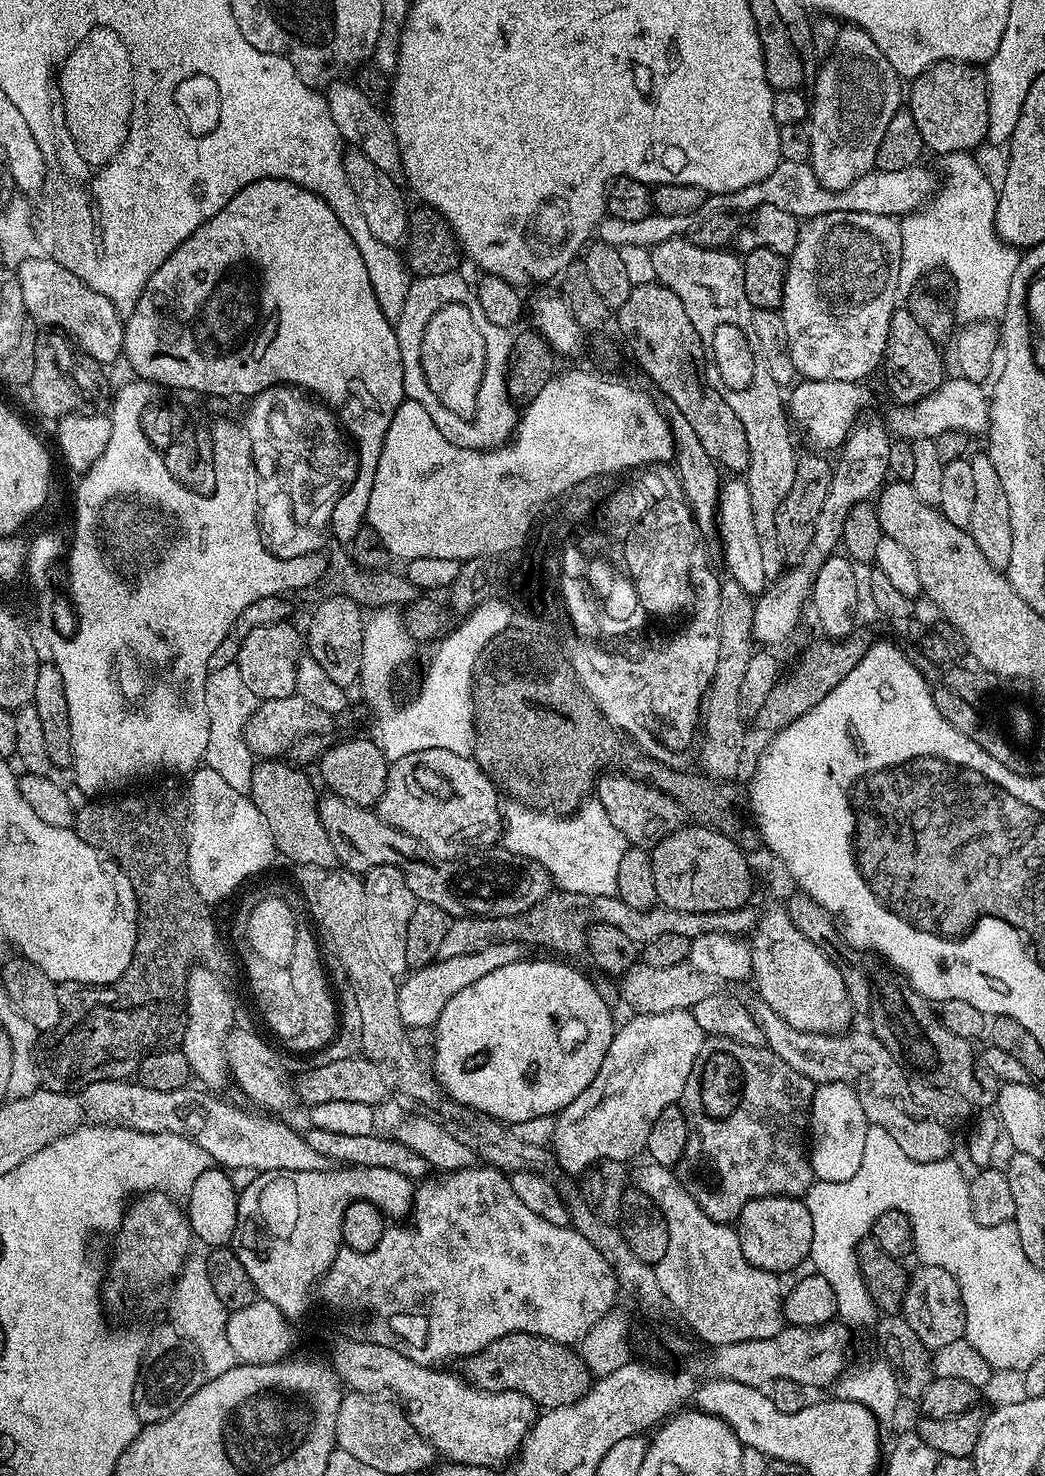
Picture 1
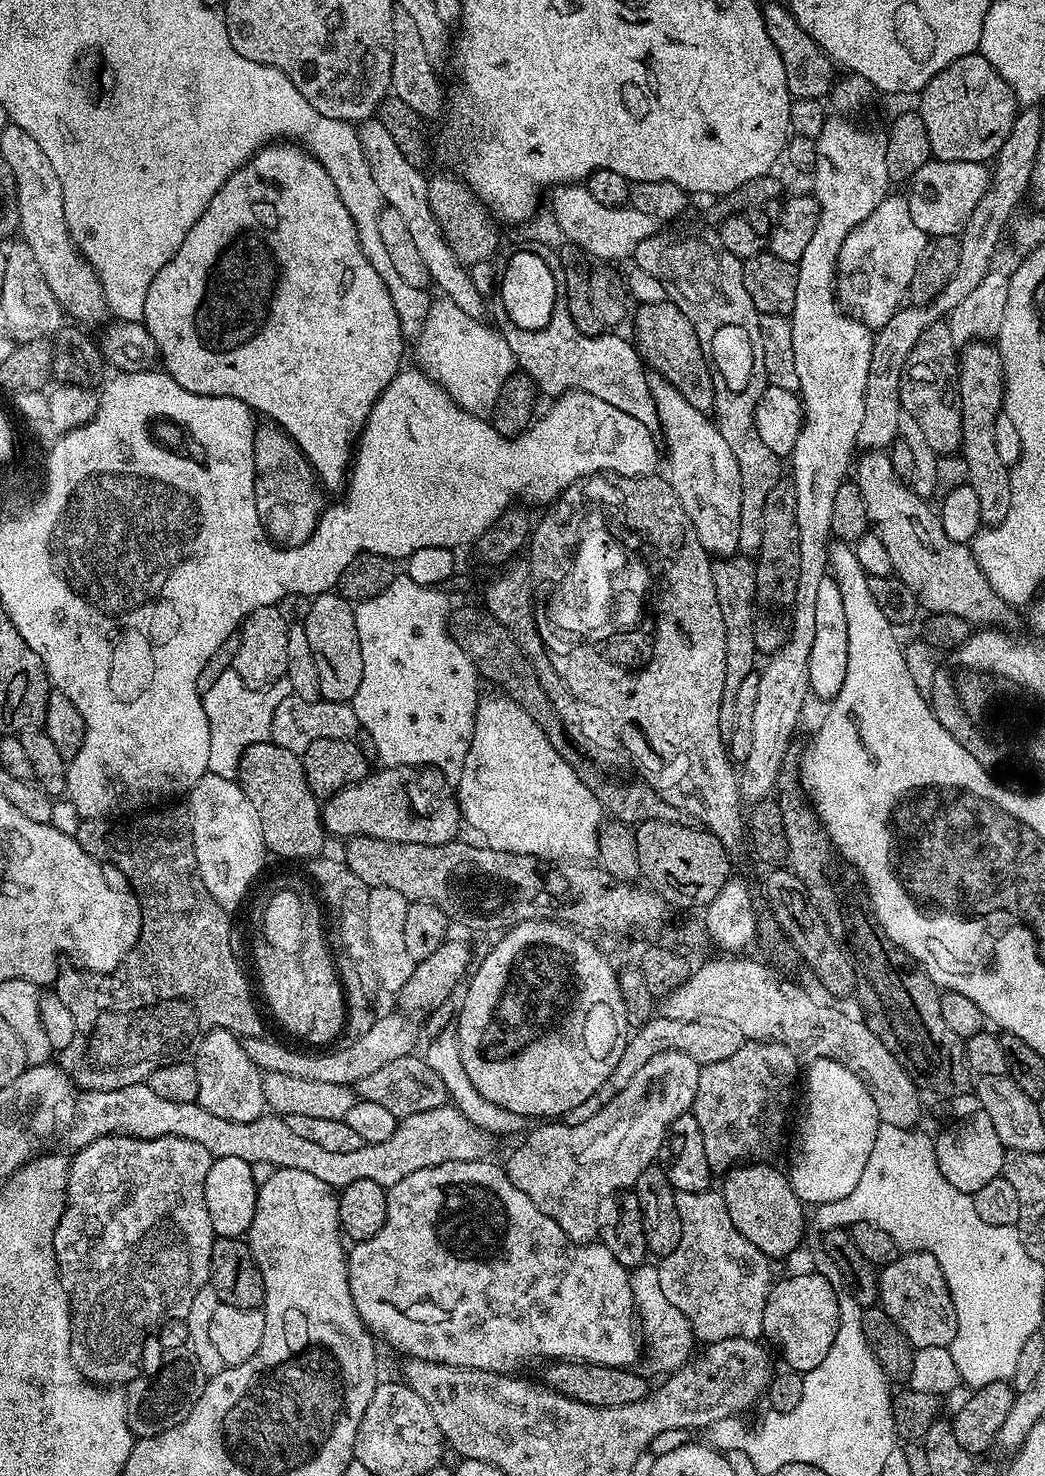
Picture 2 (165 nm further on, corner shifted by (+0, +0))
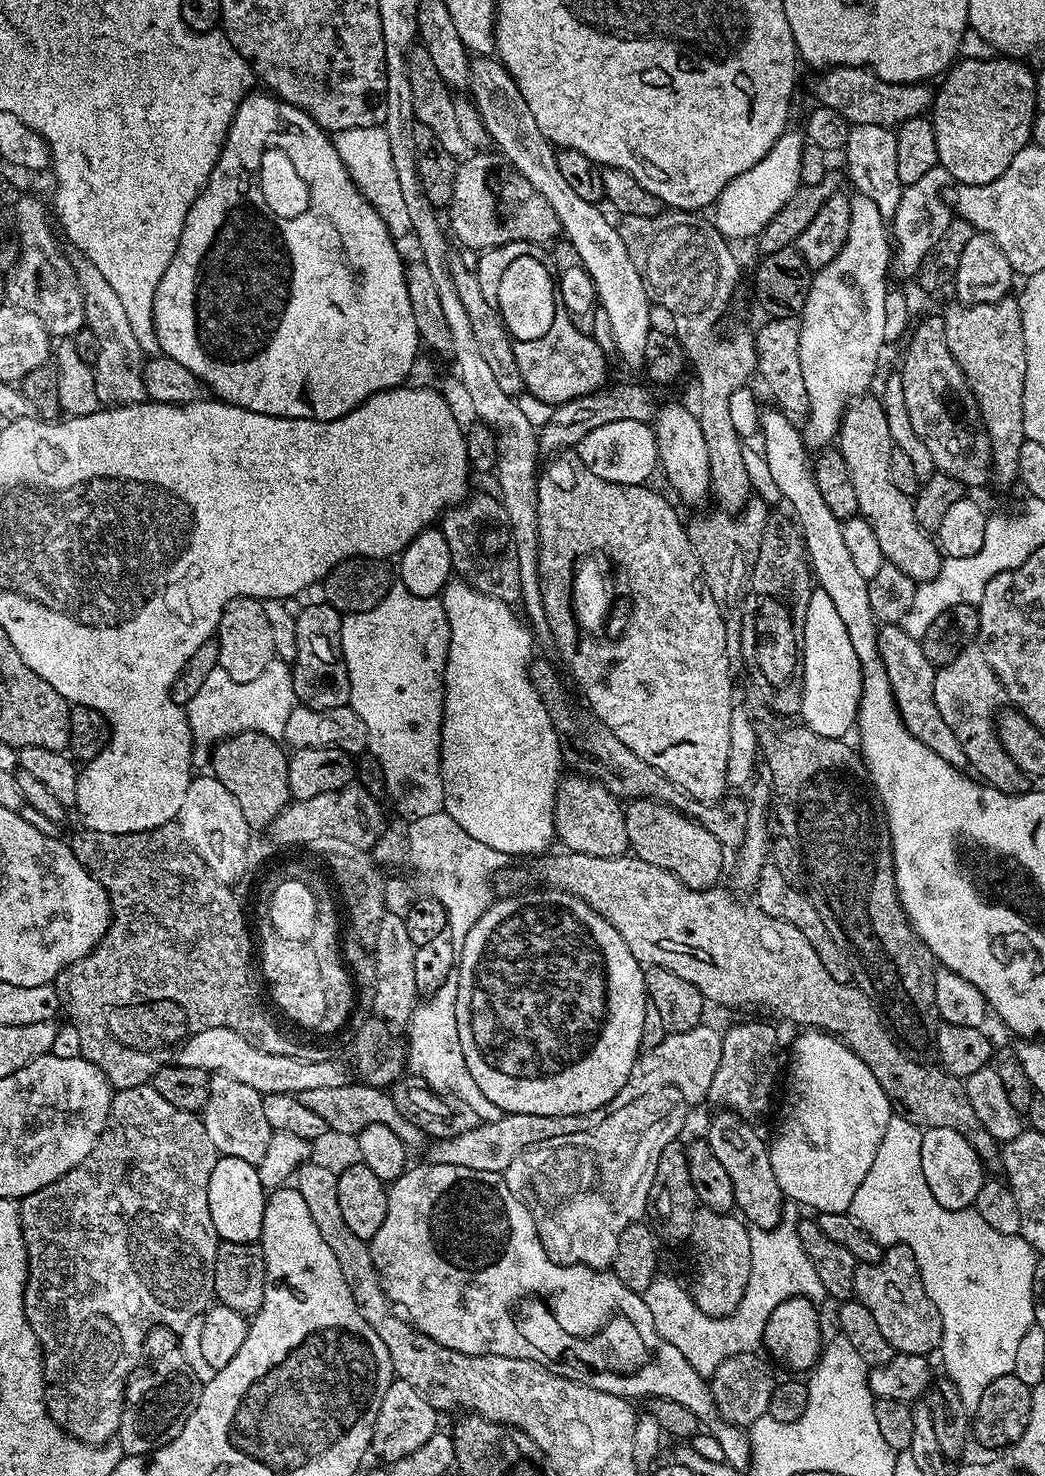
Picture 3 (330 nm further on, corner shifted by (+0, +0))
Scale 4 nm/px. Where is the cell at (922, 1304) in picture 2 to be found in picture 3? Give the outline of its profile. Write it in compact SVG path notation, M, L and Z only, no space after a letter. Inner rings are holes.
M908 1244L885 1247L884 1257L873 1264L857 1264L854 1296L870 1314L874 1314L874 1322L878 1322L893 1353L931 1357L939 1349L942 1314L938 1314L938 1306L930 1302L930 1294L926 1294L926 1286L922 1286L914 1250L910 1250Z

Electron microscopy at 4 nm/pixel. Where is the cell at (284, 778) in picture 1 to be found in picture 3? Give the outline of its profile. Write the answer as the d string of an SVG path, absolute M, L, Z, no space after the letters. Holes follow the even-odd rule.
M240 733L226 738L213 748L210 772L218 782L222 782L222 786L226 786L226 790L230 790L230 794L234 794L234 802L238 802L239 809L244 811L248 820L252 820L252 824L264 824L264 820L276 816L280 804L284 804L284 796L288 796L288 780L284 780L284 765L288 758L289 753L282 747L281 741L272 740L262 733Z

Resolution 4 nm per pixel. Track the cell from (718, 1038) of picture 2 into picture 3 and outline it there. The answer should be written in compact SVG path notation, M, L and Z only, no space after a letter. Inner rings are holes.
M701 1022L694 1030L668 1032L664 1040L654 1047L654 1050L641 1052L636 1057L634 1066L630 1070L630 1078L626 1078L626 1086L622 1086L622 1090L618 1090L618 1094L614 1094L614 1098L610 1101L607 1108L590 1110L581 1116L567 1116L566 1114L514 1114L510 1112L502 1118L498 1118L498 1122L482 1122L477 1128L468 1128L457 1136L451 1136L445 1140L439 1138L433 1139L427 1145L427 1148L429 1147L428 1156L426 1156L427 1163L445 1164L446 1166L470 1166L470 1170L490 1170L491 1172L502 1174L506 1170L506 1166L510 1166L510 1162L514 1162L514 1158L518 1158L518 1154L522 1154L522 1150L526 1150L526 1146L534 1146L534 1142L547 1142L550 1138L562 1138L565 1134L589 1132L594 1126L599 1126L601 1122L606 1122L609 1112L622 1110L622 1106L634 1102L641 1094L653 1088L677 1088L682 1094L682 1098L687 1100L689 1105L696 1106L699 1100L702 1100L702 1102L708 1100L710 1082L714 1082L714 1070L718 1070L718 1062L722 1062L723 1041L723 1035L719 1031L716 1033L714 1029L707 1028L707 1023L704 1022Z

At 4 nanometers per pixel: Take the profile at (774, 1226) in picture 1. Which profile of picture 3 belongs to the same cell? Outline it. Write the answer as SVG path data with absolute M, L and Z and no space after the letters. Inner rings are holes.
M720 1110L717 1113L708 1124L706 1139L734 1186L739 1215L753 1228L777 1228L784 1216L786 1197L778 1186L778 1178L774 1178L774 1166L770 1166L769 1145L737 1112Z

